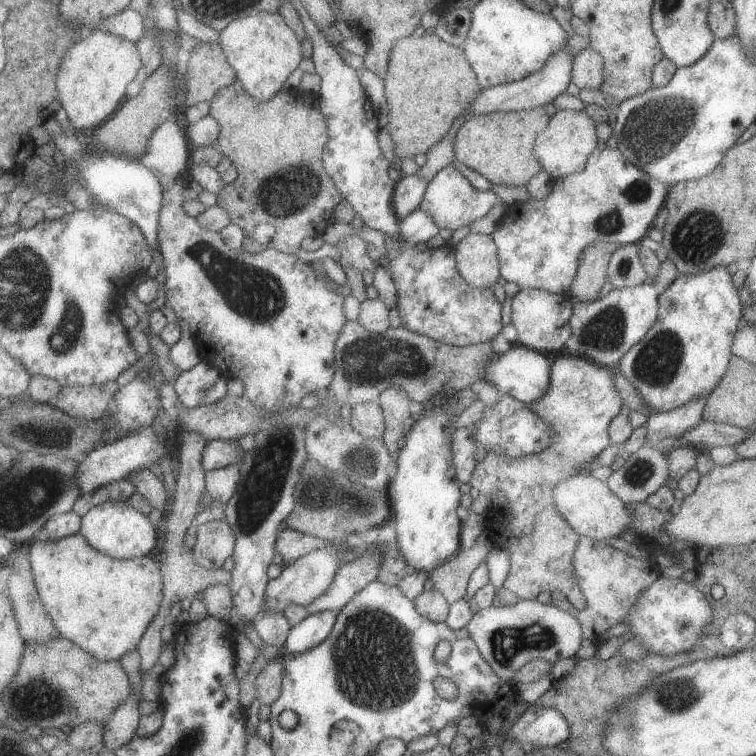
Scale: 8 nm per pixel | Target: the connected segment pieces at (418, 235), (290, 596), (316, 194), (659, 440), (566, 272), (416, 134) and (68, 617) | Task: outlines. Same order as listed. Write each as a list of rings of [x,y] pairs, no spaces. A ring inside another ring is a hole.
[[[419,206],[401,220],[402,243],[407,245],[415,245],[419,241],[425,243],[431,236],[438,234],[438,229],[439,226],[432,216]]]
[[[331,543],[291,563],[277,579],[271,579],[266,591],[265,609],[284,612],[290,605],[311,605],[317,598],[327,593],[339,573],[339,568],[341,568],[340,556]]]
[[[237,79],[236,82],[229,87],[221,88],[215,98],[213,98],[210,116],[219,122],[222,129],[217,143],[221,148],[222,154],[235,164],[238,170],[238,177],[236,180],[231,184],[227,184],[224,187],[224,190],[218,195],[218,205],[229,212],[229,215],[232,217],[232,223],[241,226],[241,228],[245,230],[246,240],[244,248],[247,252],[259,253],[261,251],[276,249],[283,253],[293,254],[293,252],[297,252],[297,250],[301,249],[301,242],[303,242],[304,238],[323,236],[325,228],[330,226],[331,223],[337,222],[337,220],[334,219],[335,206],[337,206],[341,200],[344,200],[344,197],[336,188],[336,185],[333,183],[331,176],[327,173],[324,166],[323,154],[325,146],[328,145],[330,140],[330,131],[328,128],[328,120],[320,110],[319,95],[317,93],[311,92],[310,89],[299,92],[297,89],[285,88],[273,99],[261,101],[260,99],[249,95],[248,92],[245,91],[241,80]]]
[[[706,396],[693,398],[691,401],[663,413],[652,413],[645,422],[646,445],[660,453],[669,452],[678,447],[677,438],[686,429],[694,428],[702,420],[702,411]]]
[[[615,148],[593,150],[583,171],[551,180],[550,194],[543,199],[529,197],[521,206],[509,208],[509,216],[489,236],[496,247],[499,277],[515,283],[519,289],[542,289],[563,294],[577,273],[579,258],[585,247],[594,243],[637,244],[648,235],[657,211],[663,206],[668,188],[632,166]]]
[[[423,34],[416,37],[402,37],[398,39],[389,52],[389,71],[384,79],[385,103],[388,108],[387,124],[385,125],[388,137],[394,145],[396,153],[395,163],[399,158],[411,159],[427,150],[449,130],[451,123],[470,104],[470,101],[480,92],[475,74],[471,71],[461,47],[445,43],[443,39],[433,34]]]
[[[77,534],[57,541],[34,541],[30,544],[30,560],[40,598],[55,627],[100,662],[121,661],[125,654],[137,651],[149,626],[160,614],[165,599],[164,572],[162,562],[152,555],[115,559],[92,548]]]

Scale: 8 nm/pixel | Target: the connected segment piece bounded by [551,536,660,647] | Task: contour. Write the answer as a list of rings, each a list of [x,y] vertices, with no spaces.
[[[579,536],[572,556],[572,572],[584,599],[584,607],[575,609],[557,590],[551,592],[551,604],[571,614],[579,622],[582,636],[593,640],[598,647],[607,640],[604,632],[614,624],[622,622],[636,597],[645,591],[660,573],[649,560],[633,558],[603,541],[595,541],[585,536]]]

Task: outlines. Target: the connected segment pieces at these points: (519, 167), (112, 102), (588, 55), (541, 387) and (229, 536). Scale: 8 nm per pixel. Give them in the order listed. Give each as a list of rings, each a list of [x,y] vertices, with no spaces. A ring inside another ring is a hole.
[[[543,107],[514,112],[471,115],[455,134],[454,160],[481,174],[489,183],[517,187],[526,186],[542,167],[533,155],[536,135],[541,133],[549,118]]]
[[[104,27],[91,31],[81,37],[81,40],[74,46],[71,46],[63,58],[56,86],[60,94],[60,104],[68,114],[74,131],[95,131],[95,126],[100,127],[112,119],[121,108],[121,104],[126,101],[127,88],[142,66],[143,62],[137,43],[116,36]]]
[[[590,46],[583,48],[574,57],[570,82],[579,91],[582,89],[591,91],[599,90],[602,82],[602,59]]]
[[[511,344],[510,348],[503,353],[492,356],[492,360],[484,369],[482,382],[494,384],[499,394],[505,394],[525,405],[531,405],[539,401],[550,386],[549,360],[535,350],[518,344]]]
[[[212,521],[198,525],[198,538],[193,555],[207,569],[221,569],[234,556],[237,538],[228,521]]]

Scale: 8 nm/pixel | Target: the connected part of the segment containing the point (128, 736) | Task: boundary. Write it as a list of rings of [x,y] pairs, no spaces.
[[[132,693],[122,706],[116,708],[112,720],[105,724],[104,747],[116,752],[132,742],[138,736],[141,718],[139,698]]]

